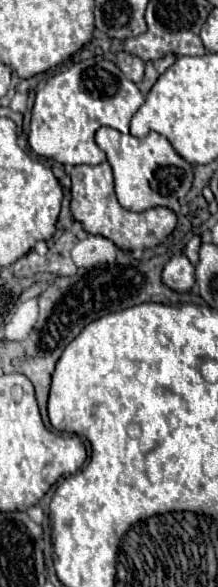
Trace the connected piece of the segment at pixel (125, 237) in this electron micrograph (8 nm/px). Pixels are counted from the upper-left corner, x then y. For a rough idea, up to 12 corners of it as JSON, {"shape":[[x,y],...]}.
{"shape":[[109,163],[71,171],[71,213],[123,251],[157,247],[177,225],[123,209]]}

